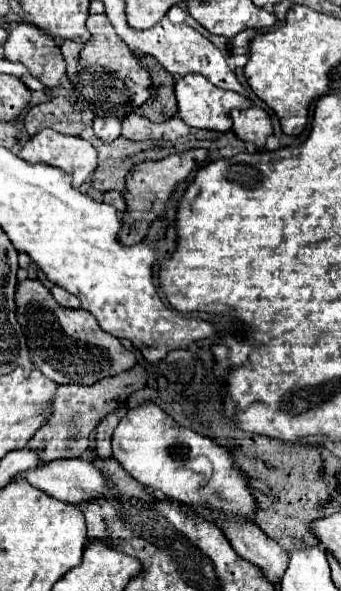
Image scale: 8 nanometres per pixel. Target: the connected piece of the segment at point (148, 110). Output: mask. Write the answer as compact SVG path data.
M151 55L139 57L141 65L149 71L151 75L151 99L143 103L141 113L151 119L151 121L165 121L177 113L177 101L175 101L175 79L171 73L163 71L163 67L153 59Z

